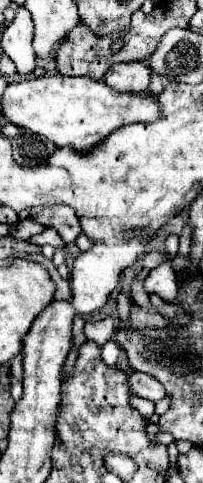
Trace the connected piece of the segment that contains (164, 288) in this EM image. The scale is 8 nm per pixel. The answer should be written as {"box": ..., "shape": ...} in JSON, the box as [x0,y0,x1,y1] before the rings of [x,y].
{"box":[145,262,177,300],"shape":[[[163,262],[159,268],[151,270],[151,274],[145,278],[147,292],[157,292],[163,300],[175,300],[177,298],[177,276],[169,262]]]}

